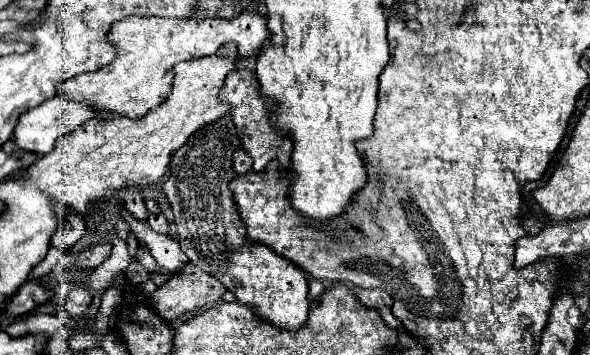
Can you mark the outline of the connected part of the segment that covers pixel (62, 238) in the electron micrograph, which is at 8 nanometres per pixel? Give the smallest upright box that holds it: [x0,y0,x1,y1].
[51,210,85,252]

